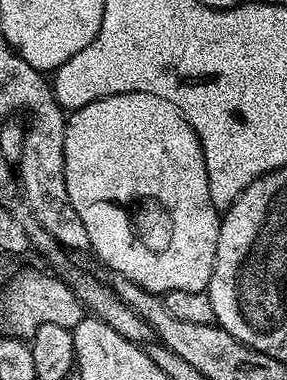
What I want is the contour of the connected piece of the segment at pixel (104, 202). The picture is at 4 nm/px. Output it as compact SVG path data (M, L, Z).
M133 92L132 94L116 94L102 96L96 102L88 102L88 106L75 108L69 113L64 134L64 182L68 186L68 198L72 198L72 206L76 206L76 214L80 214L80 222L84 222L84 230L88 230L90 239L89 251L95 252L112 271L123 280L131 280L136 286L155 294L165 294L174 290L188 292L206 292L210 287L210 275L216 258L216 242L220 234L220 209L214 205L208 194L208 174L200 142L188 126L188 122L164 98L156 98L156 94Z

